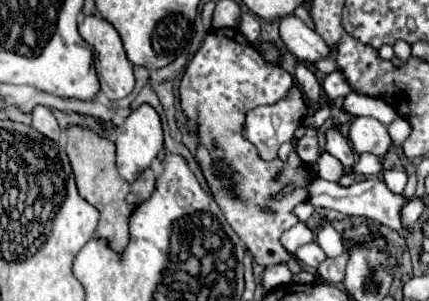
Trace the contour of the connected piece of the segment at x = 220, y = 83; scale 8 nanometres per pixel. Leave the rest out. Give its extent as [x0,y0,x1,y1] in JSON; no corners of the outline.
[179,29,315,275]

